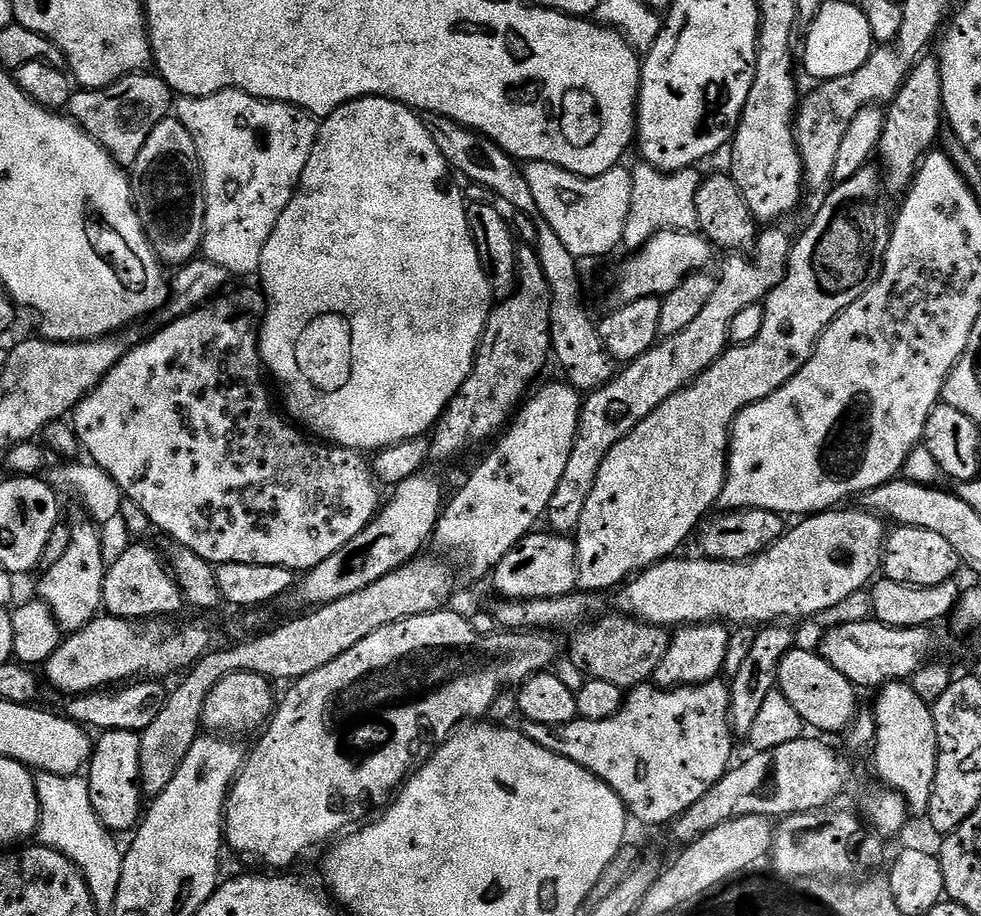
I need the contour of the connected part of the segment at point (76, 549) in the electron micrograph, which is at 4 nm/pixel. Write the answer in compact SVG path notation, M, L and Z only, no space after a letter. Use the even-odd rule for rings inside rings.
M91 518L71 521L70 546L66 549L66 554L62 554L62 562L54 562L54 566L43 569L44 577L40 580L38 592L39 599L50 606L61 633L71 634L82 630L82 626L101 615L105 571L100 524Z

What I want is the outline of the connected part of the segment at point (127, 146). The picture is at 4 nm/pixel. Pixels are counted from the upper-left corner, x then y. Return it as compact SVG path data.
M141 70L105 88L80 88L73 91L66 112L121 166L130 166L138 154L142 154L142 146L146 146L146 138L150 138L154 126L165 120L173 108L172 87L159 74Z

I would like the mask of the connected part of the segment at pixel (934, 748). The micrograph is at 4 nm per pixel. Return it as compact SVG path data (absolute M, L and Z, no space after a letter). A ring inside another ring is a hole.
M908 682L886 684L877 696L880 697L874 711L874 745L879 783L898 793L907 802L913 817L923 817L930 806L938 766L938 734L930 704L919 697Z

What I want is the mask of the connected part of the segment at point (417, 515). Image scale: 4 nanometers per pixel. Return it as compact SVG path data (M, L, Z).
M421 474L406 478L406 482L395 485L392 501L381 507L373 518L338 554L330 554L326 562L314 566L303 573L295 581L294 597L301 604L301 609L319 608L321 604L329 604L338 598L346 598L346 594L358 594L358 590L366 590L366 586L374 586L378 578L386 578L402 565L409 564L425 551L424 548L433 539L440 513L446 504L446 495L440 484L429 474Z

